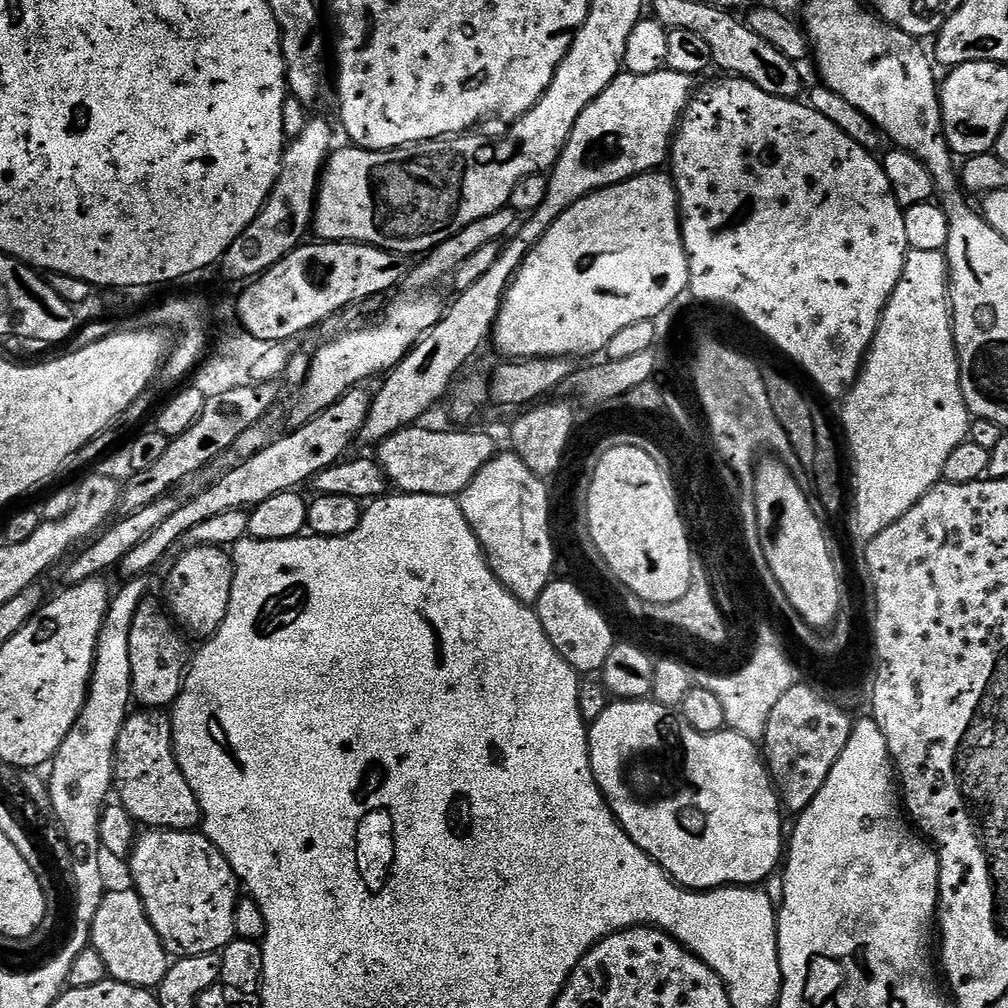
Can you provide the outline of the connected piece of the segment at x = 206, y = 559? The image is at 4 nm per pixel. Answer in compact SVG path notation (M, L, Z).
M214 546L185 548L179 554L181 556L177 558L176 565L168 572L167 607L175 623L185 633L193 632L199 638L211 638L222 626L226 610L230 610L231 555L225 549Z

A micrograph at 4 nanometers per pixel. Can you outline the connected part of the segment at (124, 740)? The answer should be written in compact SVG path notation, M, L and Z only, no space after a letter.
M160 710L136 711L129 715L118 736L114 792L119 803L136 821L148 824L144 826L152 830L191 832L199 829L202 817L198 798L176 761L171 719Z

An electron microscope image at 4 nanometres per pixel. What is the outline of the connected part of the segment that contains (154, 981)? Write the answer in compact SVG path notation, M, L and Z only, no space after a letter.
M134 890L109 891L94 916L91 947L102 954L109 977L135 988L159 989L170 963L169 949L154 930L144 909L142 898Z

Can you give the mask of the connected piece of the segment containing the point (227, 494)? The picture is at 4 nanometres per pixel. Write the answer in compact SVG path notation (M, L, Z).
M367 387L351 388L345 396L338 398L338 402L334 402L334 406L330 406L324 412L319 412L314 419L306 421L301 428L289 431L289 436L284 434L277 435L272 443L267 444L258 454L254 454L254 458L246 458L246 462L236 464L234 467L221 471L220 477L213 482L209 488L204 488L201 492L197 491L193 495L190 502L186 502L186 506L180 507L175 514L170 514L170 518L166 518L166 522L162 522L162 526L158 526L158 530L154 530L154 534L150 534L150 538L145 538L142 542L138 542L138 546L134 546L134 550L130 550L130 554L126 554L126 558L120 561L118 572L124 575L125 581L136 579L138 576L148 576L151 568L156 568L164 560L164 555L173 547L179 545L182 534L186 534L190 530L194 530L194 526L198 526L198 522L206 522L210 518L215 518L218 514L226 514L230 510L251 510L257 508L262 502L266 502L266 498L274 498L274 494L282 494L299 489L299 484L311 481L322 470L326 470L330 466L339 464L341 460L349 455L348 447L353 443L357 443L362 426L366 422L369 410L372 409L371 391L367 392Z

